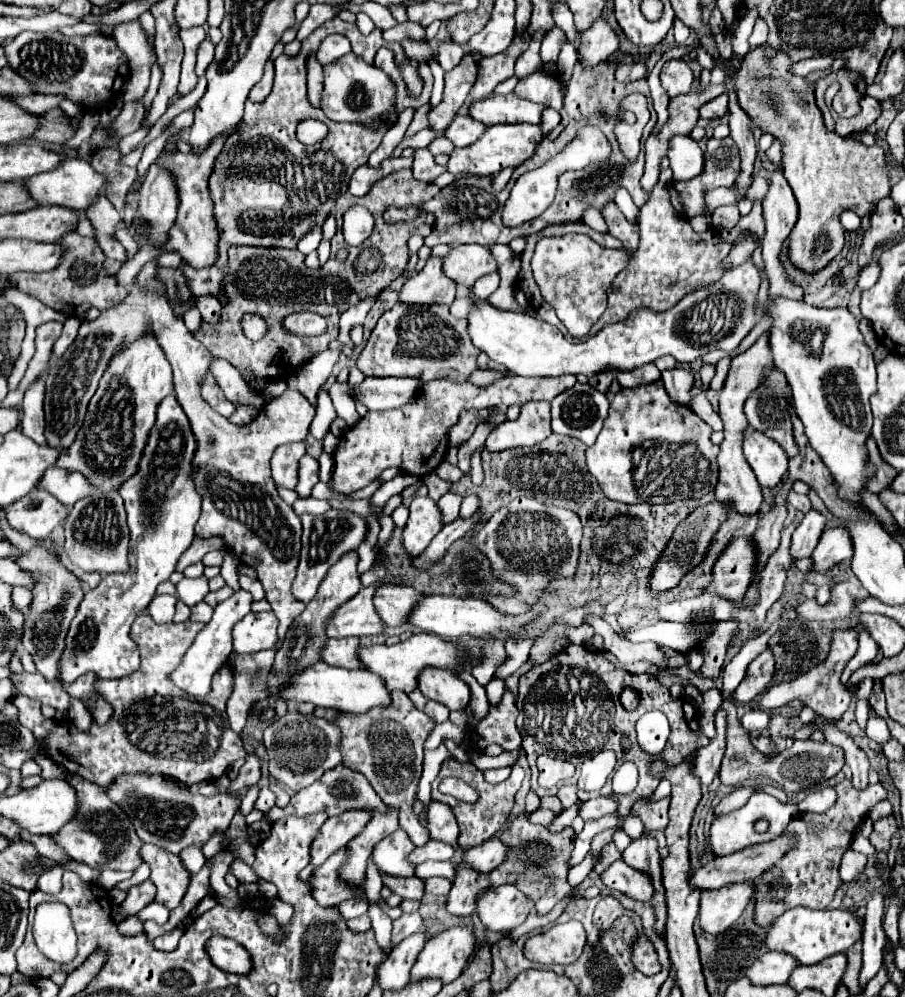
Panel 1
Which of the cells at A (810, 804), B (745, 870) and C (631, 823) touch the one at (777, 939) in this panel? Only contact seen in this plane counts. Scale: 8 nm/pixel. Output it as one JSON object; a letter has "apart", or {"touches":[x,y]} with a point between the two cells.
{"A":"apart","B":"apart","C":"apart"}

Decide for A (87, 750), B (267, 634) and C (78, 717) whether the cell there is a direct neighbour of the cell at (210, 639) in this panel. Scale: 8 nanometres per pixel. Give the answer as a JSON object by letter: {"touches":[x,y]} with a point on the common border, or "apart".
{"A":{"touches":[179,663]},"B":{"touches":[233,627]},"C":"apart"}

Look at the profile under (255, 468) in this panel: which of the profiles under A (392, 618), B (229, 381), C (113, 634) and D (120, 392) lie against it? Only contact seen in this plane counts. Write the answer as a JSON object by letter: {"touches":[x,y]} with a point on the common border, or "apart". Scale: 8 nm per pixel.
{"A":"apart","B":{"touches":[209,363]},"C":{"touches":[192,460]},"D":{"touches":[88,404]}}

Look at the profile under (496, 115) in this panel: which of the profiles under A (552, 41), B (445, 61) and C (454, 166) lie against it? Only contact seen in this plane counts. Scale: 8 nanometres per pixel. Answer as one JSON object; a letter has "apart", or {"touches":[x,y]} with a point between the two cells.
{"A":"apart","B":"apart","C":{"touches":[513,123]}}

